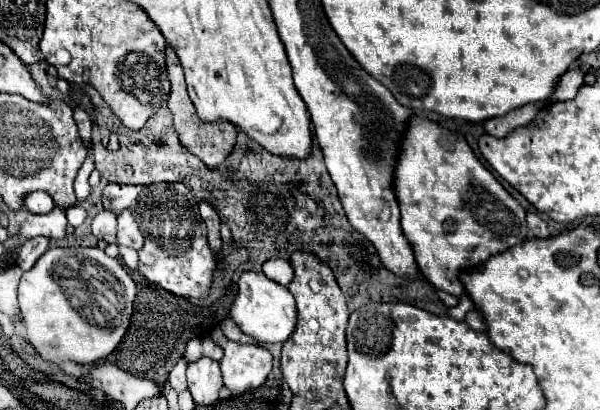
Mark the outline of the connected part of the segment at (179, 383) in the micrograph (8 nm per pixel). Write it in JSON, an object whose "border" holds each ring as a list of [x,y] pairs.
{"border":[[[183,357],[173,368],[169,374],[168,381],[170,382],[172,388],[177,392],[181,393],[187,389],[187,379],[186,379],[186,370],[187,362]]]}

